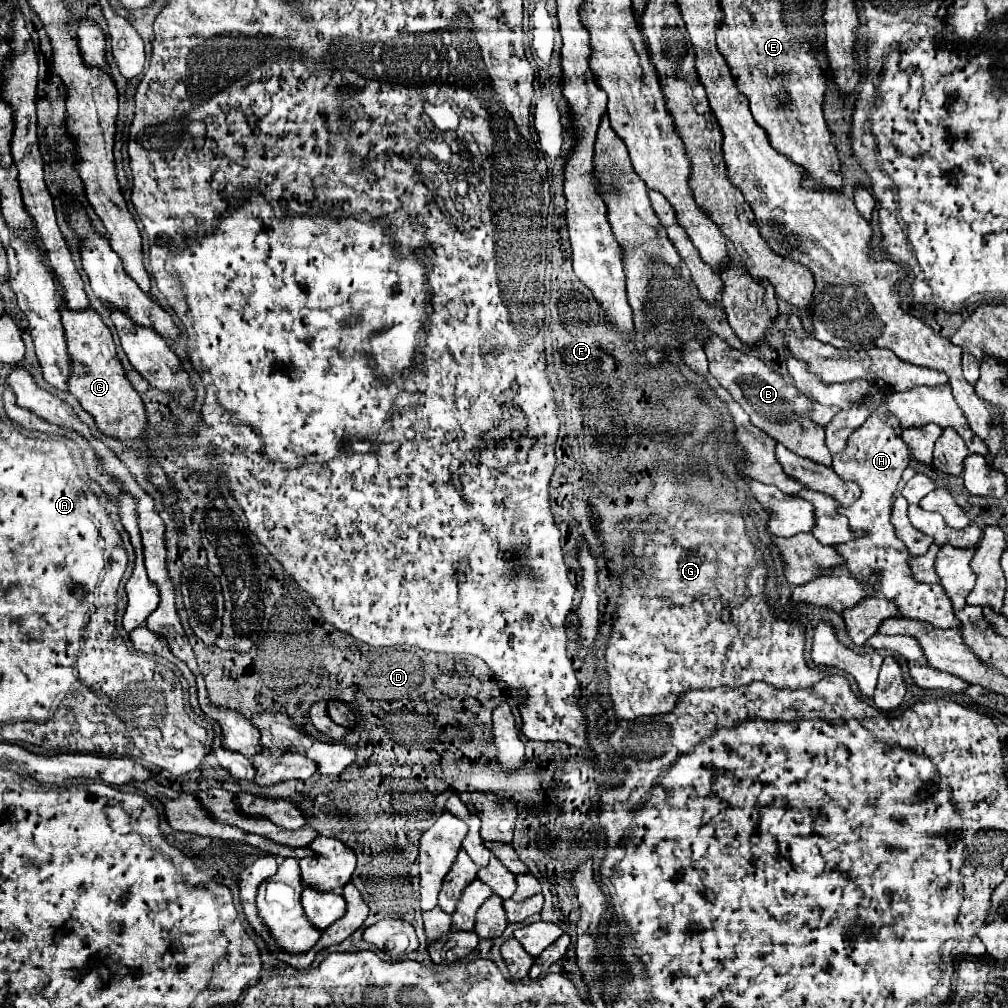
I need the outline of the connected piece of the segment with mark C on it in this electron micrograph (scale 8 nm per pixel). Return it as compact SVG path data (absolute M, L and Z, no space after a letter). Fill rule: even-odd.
M63 310L61 320L65 326L67 346L71 354L71 366L73 374L67 380L69 392L81 402L83 410L93 416L99 430L103 430L105 436L115 440L145 440L145 422L147 412L141 396L137 390L129 384L125 376L125 368L121 366L115 344L111 338L109 328L103 324L101 316L95 310L83 310L83 312L71 312Z

